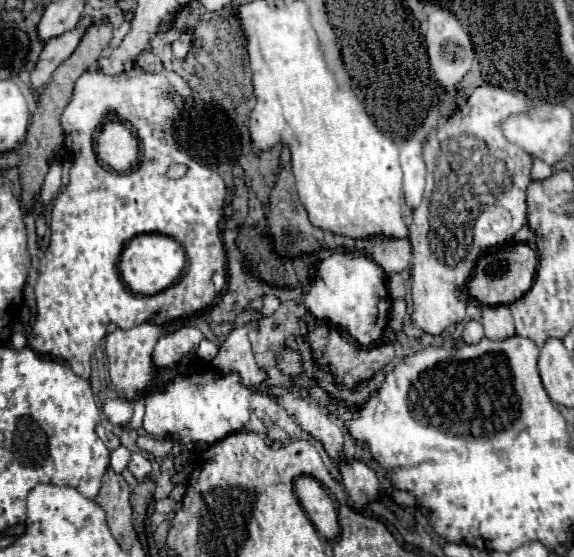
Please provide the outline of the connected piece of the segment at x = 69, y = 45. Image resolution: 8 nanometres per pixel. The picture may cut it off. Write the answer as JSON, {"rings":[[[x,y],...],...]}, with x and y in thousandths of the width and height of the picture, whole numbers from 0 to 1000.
{"rings":[[[145,29],[134,43],[134,50],[106,61],[106,65],[96,65],[96,68],[85,68],[78,75],[78,86],[71,93],[71,108],[61,122],[61,129],[54,133],[54,151],[61,162],[75,158],[85,144],[89,144],[89,133],[96,129],[96,122],[113,111],[127,90],[134,86],[134,79],[141,75],[148,54],[162,43],[162,32],[159,29]]]}

